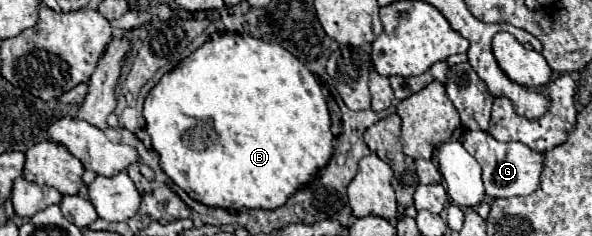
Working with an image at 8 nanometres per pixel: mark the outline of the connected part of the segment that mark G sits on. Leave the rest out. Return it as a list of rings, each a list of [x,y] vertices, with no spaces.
[[[468,130],[462,146],[480,162],[486,196],[490,198],[510,198],[510,196],[526,196],[538,188],[540,172],[542,172],[542,154],[532,152],[528,146],[520,142],[498,142],[488,132]]]

